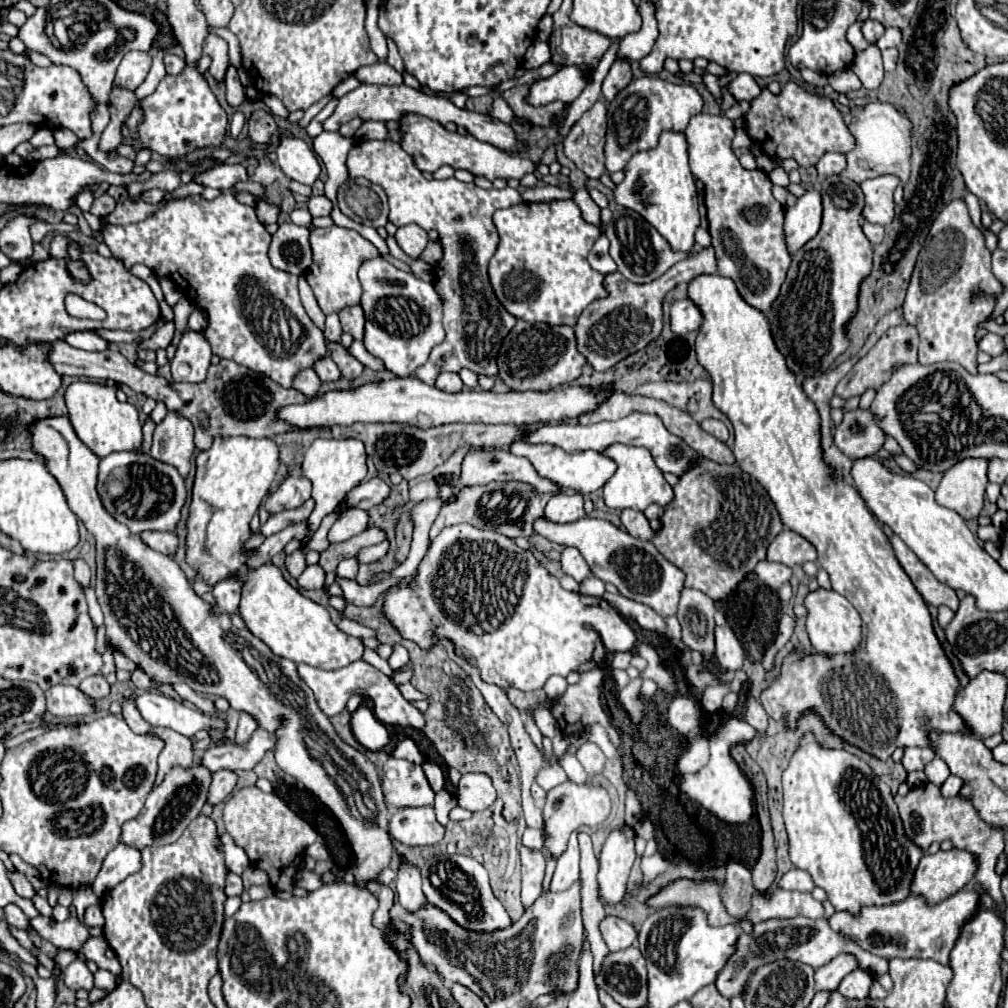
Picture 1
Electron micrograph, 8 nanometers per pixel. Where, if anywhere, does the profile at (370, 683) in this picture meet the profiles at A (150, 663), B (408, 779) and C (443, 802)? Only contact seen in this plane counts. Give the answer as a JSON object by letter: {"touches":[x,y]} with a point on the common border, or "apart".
{"A":{"touches":[310,692]},"B":"apart","C":"apart"}

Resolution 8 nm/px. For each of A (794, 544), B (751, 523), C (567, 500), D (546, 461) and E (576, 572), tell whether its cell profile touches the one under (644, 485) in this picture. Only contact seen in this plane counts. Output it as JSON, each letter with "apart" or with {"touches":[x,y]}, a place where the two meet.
{"A":"apart","B":{"touches":[632,509]},"C":"apart","D":{"touches":[615,470]},"E":"apart"}

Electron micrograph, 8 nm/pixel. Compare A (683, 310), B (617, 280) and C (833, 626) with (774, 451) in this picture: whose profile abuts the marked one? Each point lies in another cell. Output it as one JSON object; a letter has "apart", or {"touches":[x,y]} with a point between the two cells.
{"A":{"touches":[699,309]},"B":{"touches":[701,275]},"C":{"touches":[860,627]}}

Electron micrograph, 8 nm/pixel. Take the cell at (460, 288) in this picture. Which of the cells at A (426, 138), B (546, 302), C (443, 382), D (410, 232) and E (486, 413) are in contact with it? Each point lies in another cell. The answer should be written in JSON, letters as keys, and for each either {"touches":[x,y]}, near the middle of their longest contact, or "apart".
{"A":{"touches":[411,157]},"B":{"touches":[493,255]},"C":{"touches":[444,372]},"D":{"touches":[417,225]},"E":{"touches":[423,381]}}

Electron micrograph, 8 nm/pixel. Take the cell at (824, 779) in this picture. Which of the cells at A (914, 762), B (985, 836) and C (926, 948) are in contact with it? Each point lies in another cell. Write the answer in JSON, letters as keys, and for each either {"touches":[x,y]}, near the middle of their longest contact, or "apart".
{"A":"apart","B":{"touches":[903,825]},"C":{"touches":[872,905]}}

